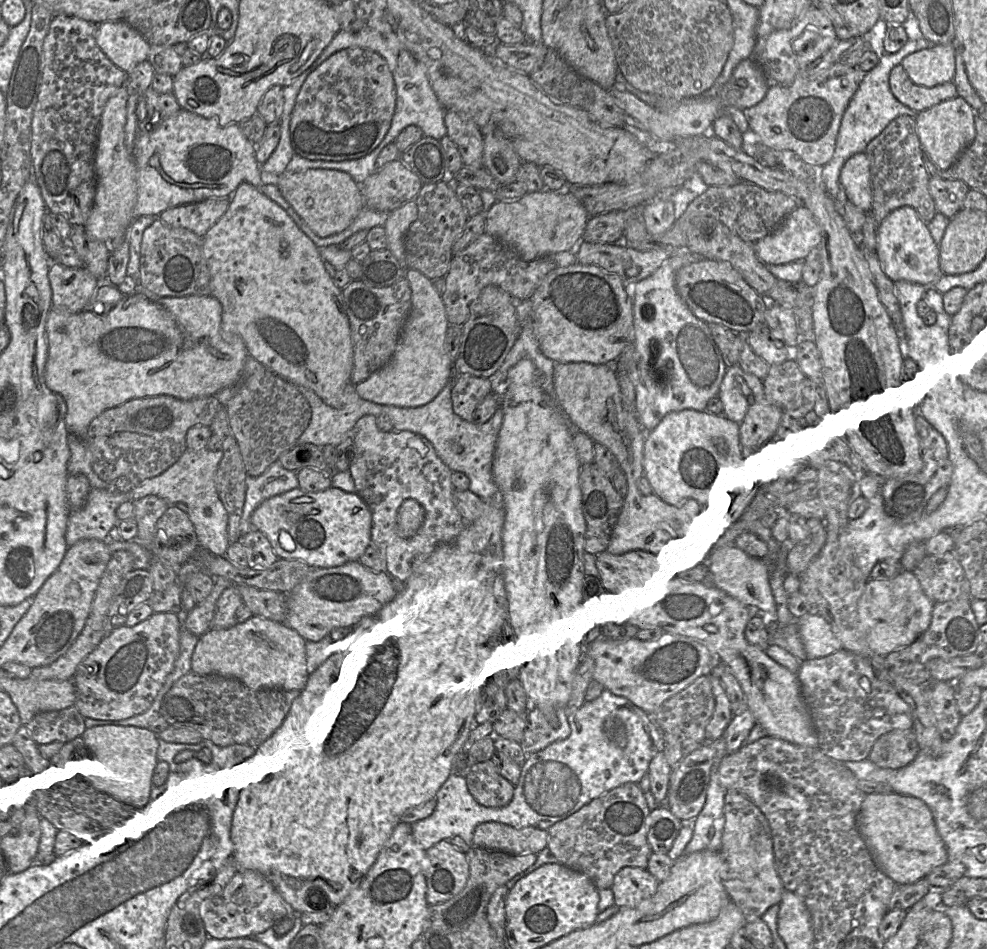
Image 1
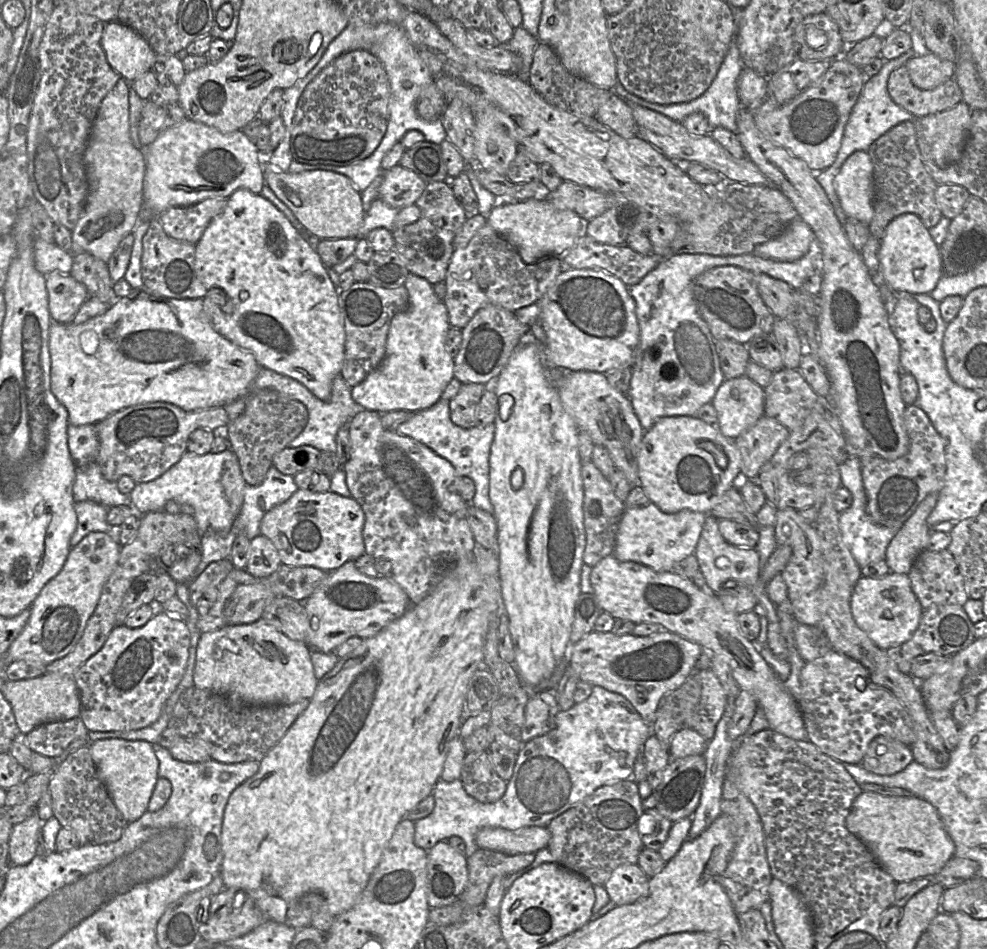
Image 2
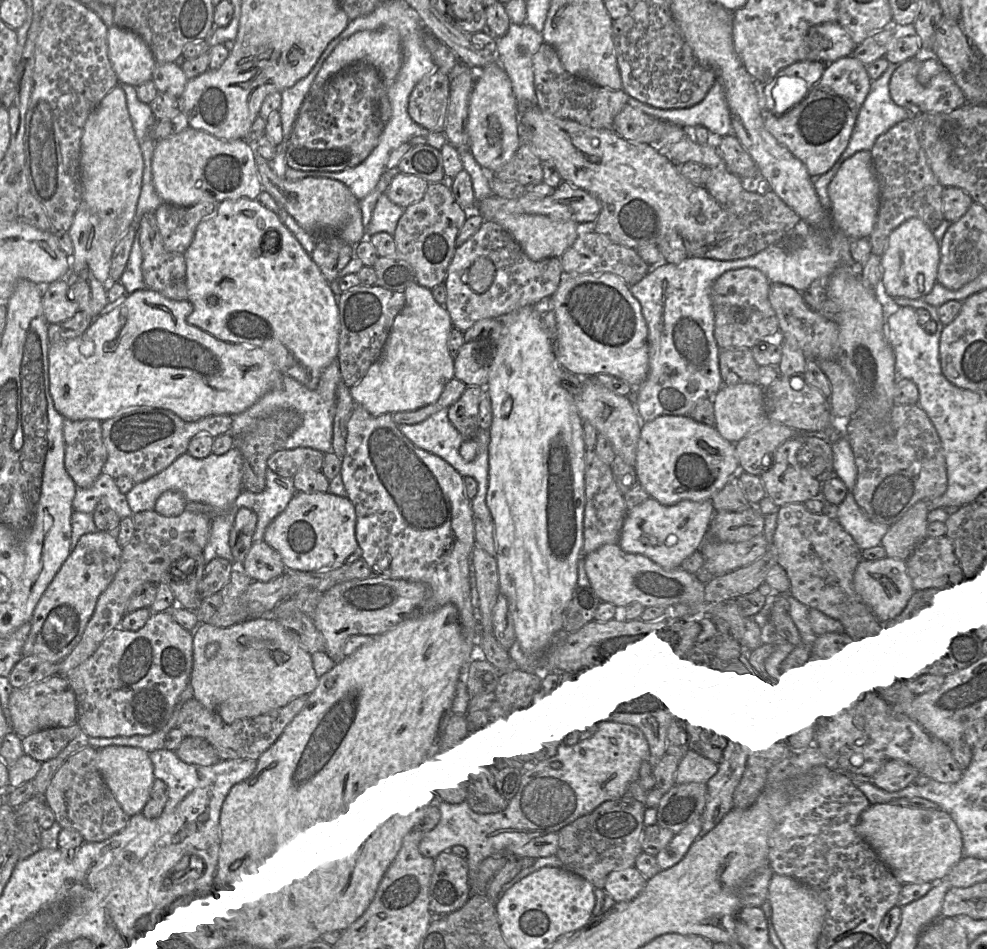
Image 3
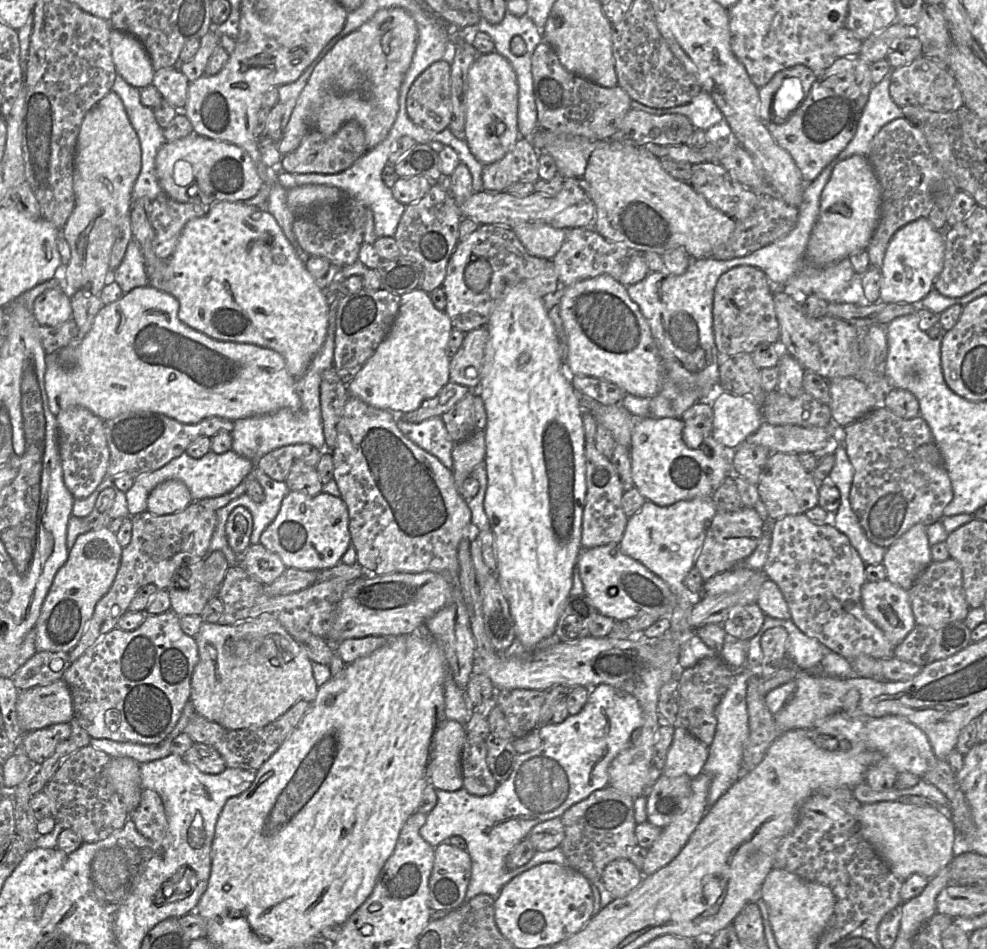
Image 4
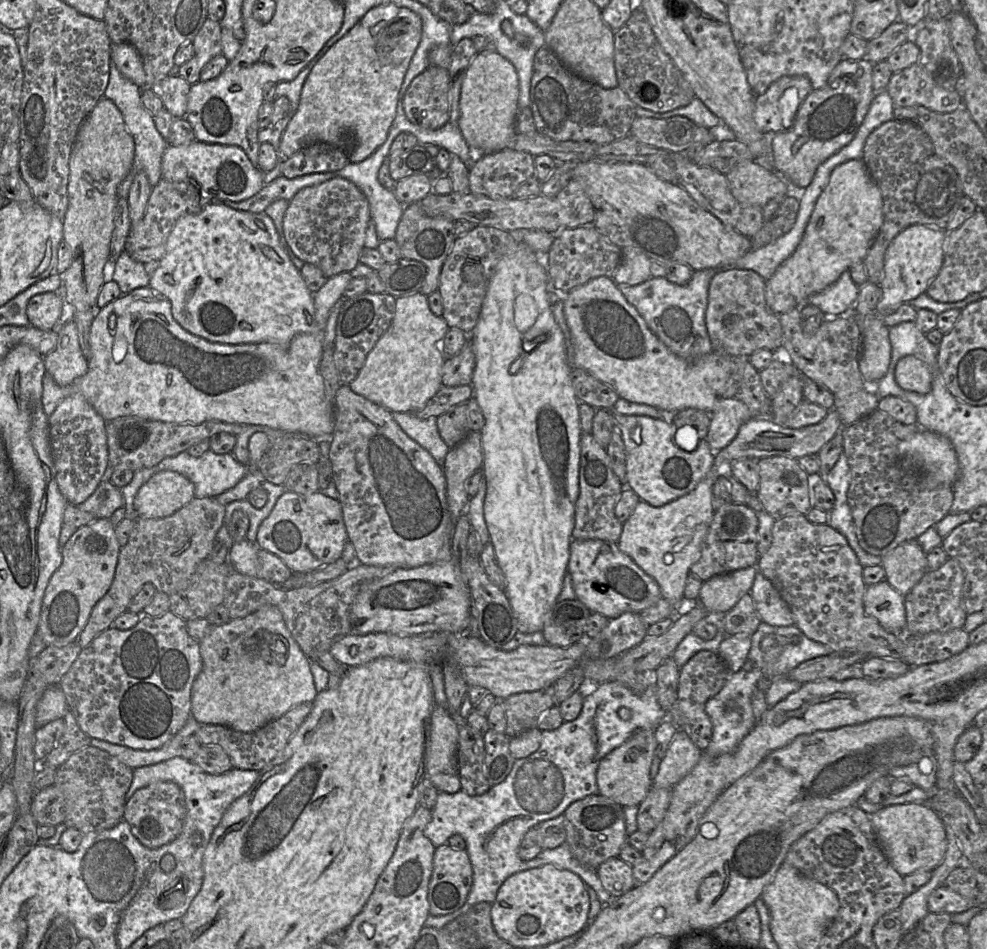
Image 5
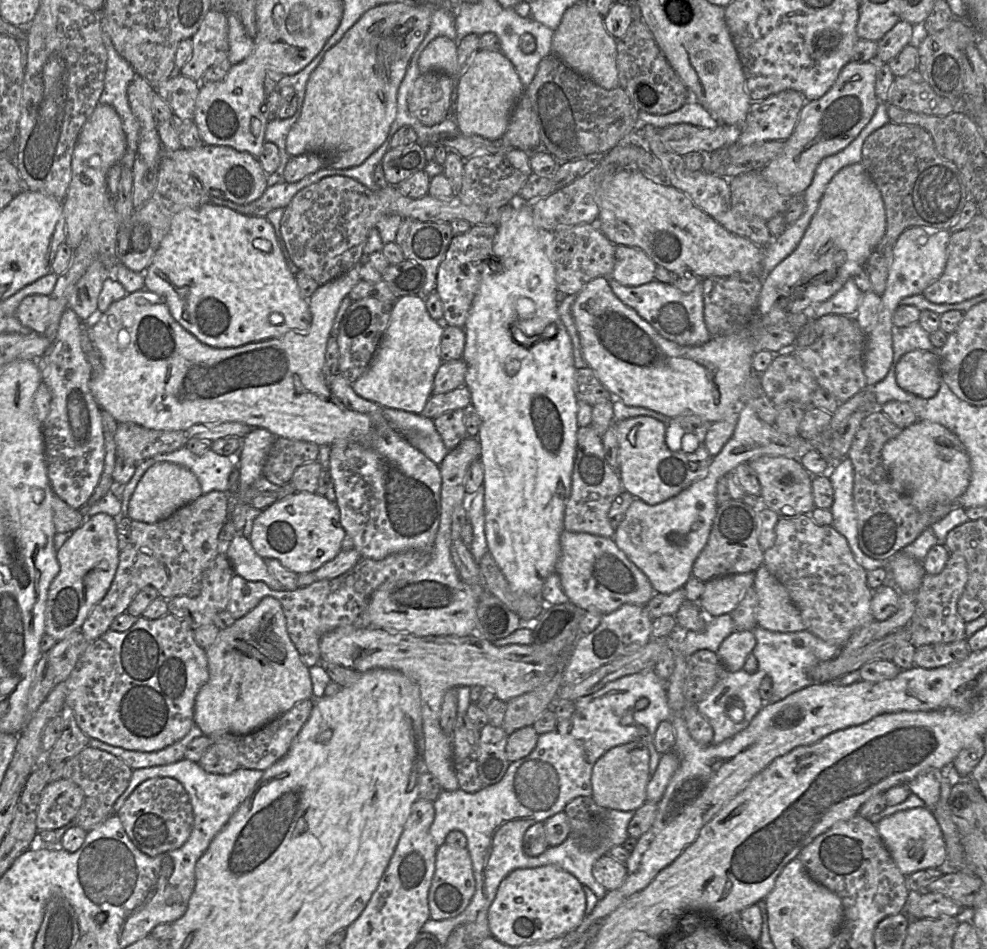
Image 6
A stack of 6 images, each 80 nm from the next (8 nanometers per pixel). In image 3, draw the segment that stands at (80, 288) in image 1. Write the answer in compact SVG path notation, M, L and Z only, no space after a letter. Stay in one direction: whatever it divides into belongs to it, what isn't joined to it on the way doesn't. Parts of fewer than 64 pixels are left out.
M62 279L43 285L42 307L48 324L57 324L75 316L79 307L69 299L69 293L69 285Z

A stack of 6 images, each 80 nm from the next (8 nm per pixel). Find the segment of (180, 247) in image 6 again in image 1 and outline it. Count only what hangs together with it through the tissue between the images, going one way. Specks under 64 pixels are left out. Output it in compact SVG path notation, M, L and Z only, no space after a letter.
M248 182L241 183L230 197L225 214L207 231L204 236L203 253L210 272L210 287L222 302L222 330L235 333L243 340L248 353L275 374L293 383L314 391L327 405L340 409L343 406L343 391L350 382L353 368L353 345L350 323L343 306L342 289L338 288L325 270L318 247L300 230L287 212L276 202L263 194L259 188Z

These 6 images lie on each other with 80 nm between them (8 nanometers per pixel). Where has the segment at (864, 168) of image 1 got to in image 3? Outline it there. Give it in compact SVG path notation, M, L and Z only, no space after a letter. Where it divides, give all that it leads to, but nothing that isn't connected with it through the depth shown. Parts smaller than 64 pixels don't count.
M859 151L845 160L827 189L831 202L829 215L837 229L850 240L869 238L879 210L879 186L870 151Z

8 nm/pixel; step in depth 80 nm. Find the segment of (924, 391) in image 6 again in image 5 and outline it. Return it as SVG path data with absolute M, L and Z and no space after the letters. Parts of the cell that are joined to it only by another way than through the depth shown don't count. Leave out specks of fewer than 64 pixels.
M908 355L898 361L895 379L903 390L925 395L932 390L933 370L917 357Z

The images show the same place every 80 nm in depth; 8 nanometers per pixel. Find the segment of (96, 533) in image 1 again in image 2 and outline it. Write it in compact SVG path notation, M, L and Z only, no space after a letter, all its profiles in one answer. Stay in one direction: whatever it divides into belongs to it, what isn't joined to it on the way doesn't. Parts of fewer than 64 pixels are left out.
M92 501L74 503L76 528L70 539L70 549L92 532L107 533L112 526L107 522L108 507Z

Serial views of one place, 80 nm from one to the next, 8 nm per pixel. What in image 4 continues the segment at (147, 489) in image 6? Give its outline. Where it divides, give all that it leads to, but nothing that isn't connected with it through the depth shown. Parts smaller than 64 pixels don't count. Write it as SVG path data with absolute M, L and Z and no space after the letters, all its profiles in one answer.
M167 480L157 485L147 499L147 511L169 515L184 510L193 502L190 490L179 480Z

